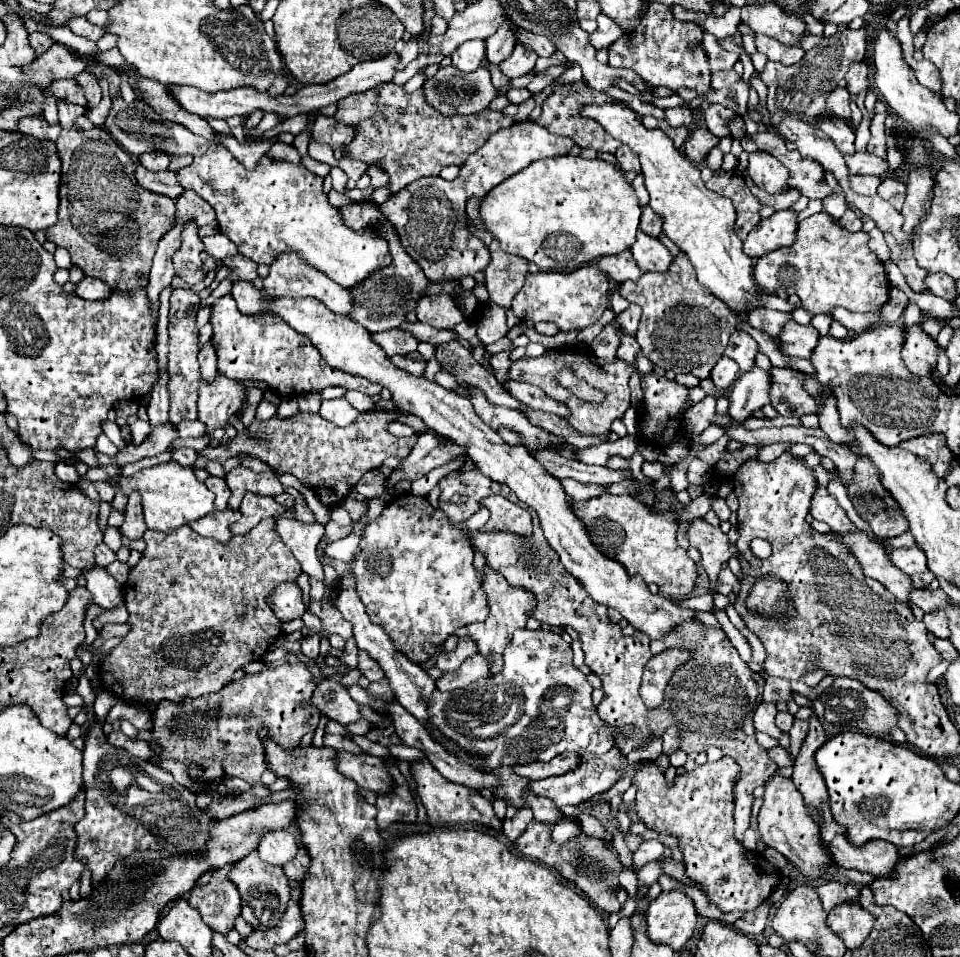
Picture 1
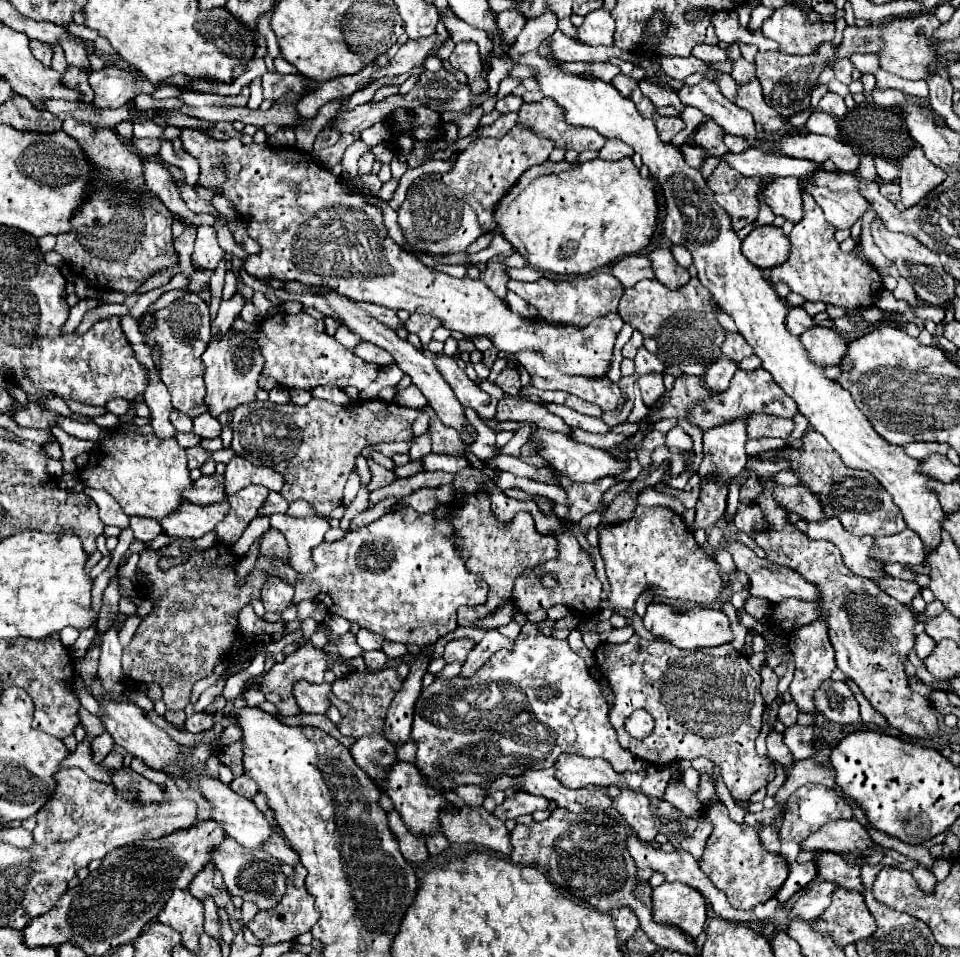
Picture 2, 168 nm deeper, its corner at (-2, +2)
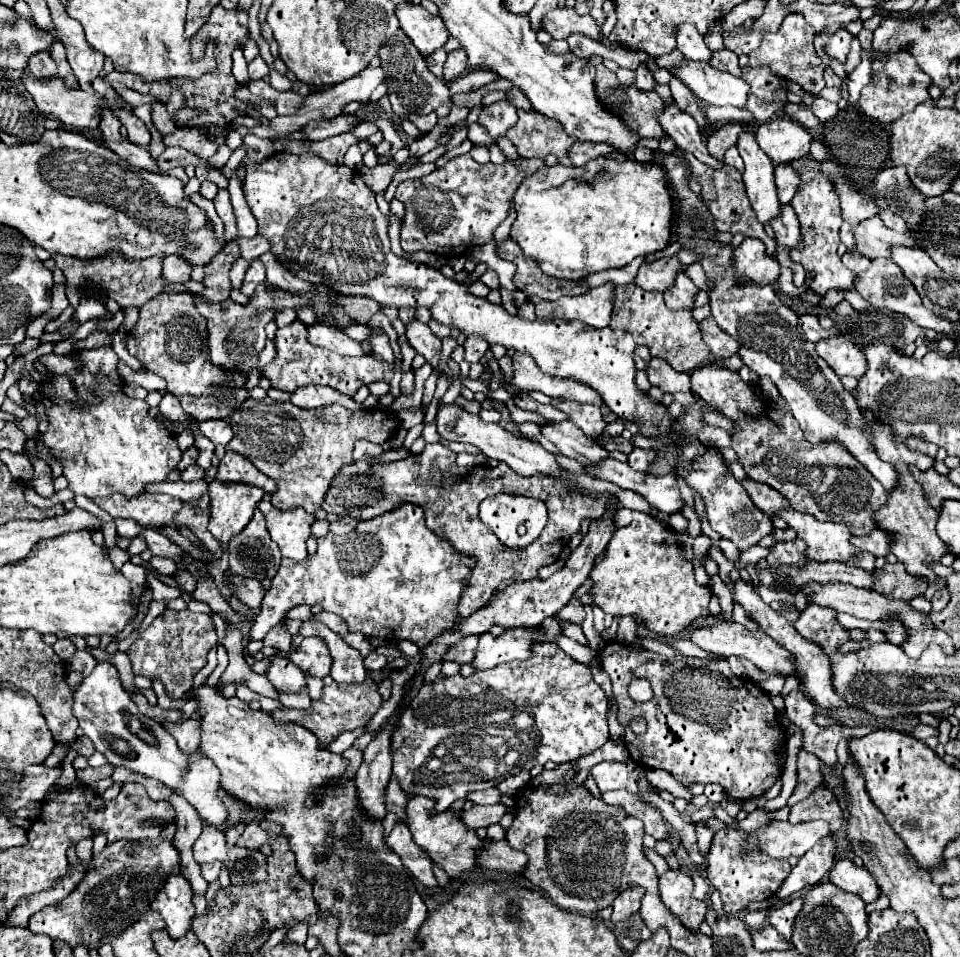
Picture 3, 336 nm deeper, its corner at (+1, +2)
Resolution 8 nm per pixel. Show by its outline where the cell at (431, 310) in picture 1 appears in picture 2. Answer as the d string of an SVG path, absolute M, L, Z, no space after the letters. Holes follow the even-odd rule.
M410 315L406 319L404 327L406 327L406 331L416 333L420 337L420 341L424 345L428 345L432 341L432 331L436 327L440 327L440 321L436 317L432 317L432 315Z

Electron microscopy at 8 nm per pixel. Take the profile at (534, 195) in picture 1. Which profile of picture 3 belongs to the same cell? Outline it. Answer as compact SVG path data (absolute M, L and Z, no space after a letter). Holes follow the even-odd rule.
M611 153L607 159L607 173L593 181L567 179L559 187L551 189L527 189L521 185L515 193L517 219L511 227L511 239L519 243L523 253L537 261L543 273L555 279L577 281L591 273L605 271L611 267L623 267L637 255L649 255L667 247L671 237L671 197L667 191L667 177L659 163L637 163L627 155Z

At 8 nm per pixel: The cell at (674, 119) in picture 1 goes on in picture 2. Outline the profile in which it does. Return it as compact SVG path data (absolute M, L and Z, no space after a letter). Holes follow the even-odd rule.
M642 79L638 81L638 87L640 91L656 105L656 107L662 107L662 105L672 105L676 107L678 111L684 109L684 103L678 99L678 93L670 87L664 87L664 85L658 85L654 83L652 79Z

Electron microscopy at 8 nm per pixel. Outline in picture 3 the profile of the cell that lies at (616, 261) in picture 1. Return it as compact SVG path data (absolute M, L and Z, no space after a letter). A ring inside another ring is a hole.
M677 257L657 259L653 263L643 263L633 277L633 283L645 291L665 291L669 289L669 285L673 285L673 277L683 269L685 267Z

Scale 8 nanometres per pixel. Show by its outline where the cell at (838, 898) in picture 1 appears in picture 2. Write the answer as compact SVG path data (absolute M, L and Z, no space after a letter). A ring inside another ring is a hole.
M812 883L800 895L796 897L792 909L790 909L790 919L816 919L832 901L832 891L836 889L834 883Z

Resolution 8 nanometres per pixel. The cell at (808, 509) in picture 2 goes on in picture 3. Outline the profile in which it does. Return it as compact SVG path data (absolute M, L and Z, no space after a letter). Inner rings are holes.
M749 477L743 481L749 497L753 499L753 503L769 517L773 517L777 511L781 509L791 509L789 501L779 493L775 491L773 487L765 485L765 483L753 483Z

